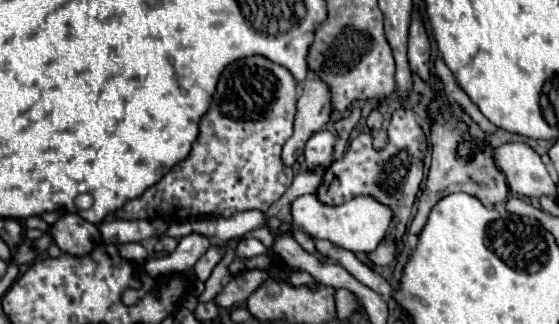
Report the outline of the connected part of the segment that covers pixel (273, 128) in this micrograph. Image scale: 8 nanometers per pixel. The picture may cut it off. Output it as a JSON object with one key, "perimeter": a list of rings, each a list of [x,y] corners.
{"perimeter":[[[251,56],[251,58],[243,58],[243,60],[237,60],[233,64],[229,64],[221,78],[219,78],[219,84],[217,84],[217,92],[213,96],[213,102],[211,102],[211,108],[209,112],[203,116],[201,124],[199,124],[199,138],[195,140],[193,144],[193,150],[189,154],[187,160],[179,162],[173,170],[169,170],[157,184],[153,184],[143,196],[131,200],[127,206],[125,206],[125,216],[133,218],[133,214],[141,214],[141,216],[159,216],[159,220],[183,220],[183,218],[193,218],[193,216],[223,216],[223,218],[231,218],[239,212],[247,212],[247,210],[259,210],[259,212],[267,212],[267,208],[277,202],[285,192],[287,188],[291,186],[293,182],[293,170],[287,168],[281,160],[281,148],[283,144],[289,140],[291,136],[291,128],[293,128],[293,122],[295,122],[295,100],[297,100],[297,80],[295,76],[285,68],[285,66],[279,66],[263,56]]]}

